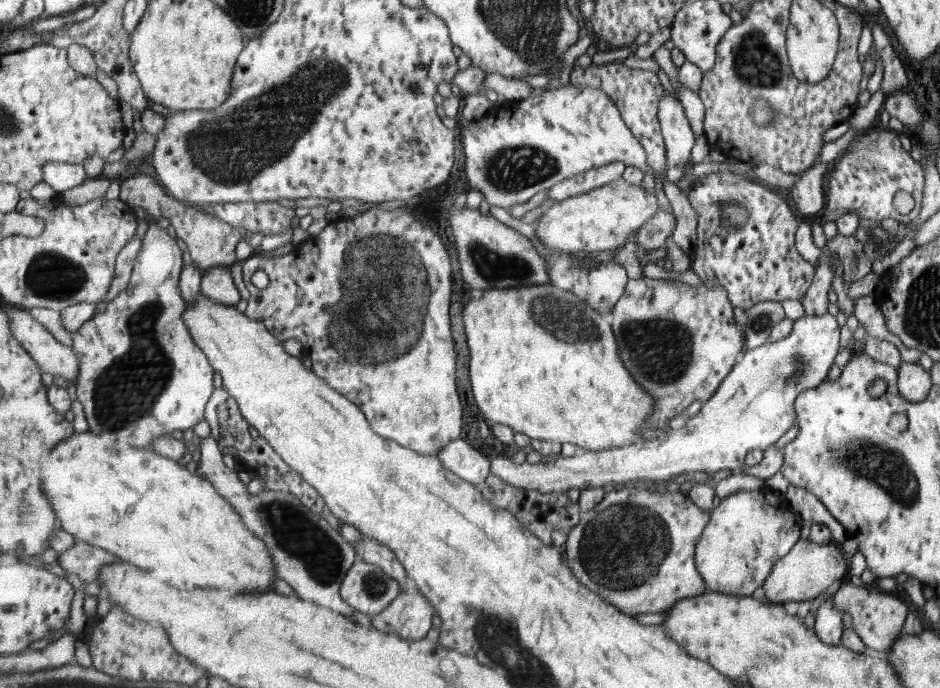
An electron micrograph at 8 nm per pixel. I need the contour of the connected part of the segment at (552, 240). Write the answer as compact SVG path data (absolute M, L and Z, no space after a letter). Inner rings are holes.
M618 178L604 186L600 186L600 188L592 189L586 194L579 194L554 203L552 207L541 214L541 217L537 218L536 238L551 252L559 251L571 254L575 252L598 253L615 250L625 245L626 238L636 238L637 232L644 226L644 223L648 222L648 219L656 215L659 210L660 204L655 193L645 192L641 184L631 184L624 178Z

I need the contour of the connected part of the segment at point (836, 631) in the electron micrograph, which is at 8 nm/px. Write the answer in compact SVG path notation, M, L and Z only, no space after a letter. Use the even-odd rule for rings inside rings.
M830 601L822 603L817 610L815 625L813 625L817 637L828 645L842 644L842 635L844 634L843 613L836 610Z

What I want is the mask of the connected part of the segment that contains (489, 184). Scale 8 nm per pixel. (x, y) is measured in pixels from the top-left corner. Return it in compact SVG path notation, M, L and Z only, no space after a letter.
M578 84L546 89L542 94L528 97L516 104L510 112L504 106L494 108L480 122L472 121L462 127L464 146L464 174L471 190L482 192L490 206L506 210L514 204L528 202L540 190L546 190L591 168L610 162L624 162L626 166L648 172L647 150L623 120L619 106L600 88L586 88Z

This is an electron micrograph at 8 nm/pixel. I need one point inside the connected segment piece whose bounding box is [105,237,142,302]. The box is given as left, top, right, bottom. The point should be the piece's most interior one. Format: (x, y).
(124, 265)

